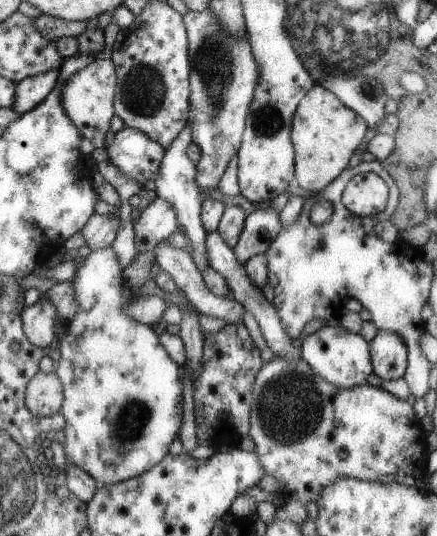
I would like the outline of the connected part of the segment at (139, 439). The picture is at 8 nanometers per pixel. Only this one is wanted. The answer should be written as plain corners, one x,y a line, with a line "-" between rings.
112,246
104,249
96,249
88,254
86,258
78,260
78,268
74,278
72,278
72,288
74,288
74,298
76,298
76,314
68,320
66,330
62,334
62,340
59,342
60,349
60,362
57,375
63,384
64,400
59,413
66,419
66,426
64,428
65,434
65,454
66,462
68,464
76,465
85,470
96,482
103,483
104,485
111,485
120,481
124,481
128,478
132,478
138,474
143,474
148,468
156,466
163,457
166,457
166,452
170,448
170,442
178,436
178,430
180,430
180,424
182,424
182,378
180,378
180,364
176,364
170,354
166,352
166,348
160,344
158,336
154,334
154,330
150,328
150,325
136,322
134,318
130,318
126,312
124,312
124,306
130,302
130,297
127,292
123,280
122,269
120,262
118,262
116,253

